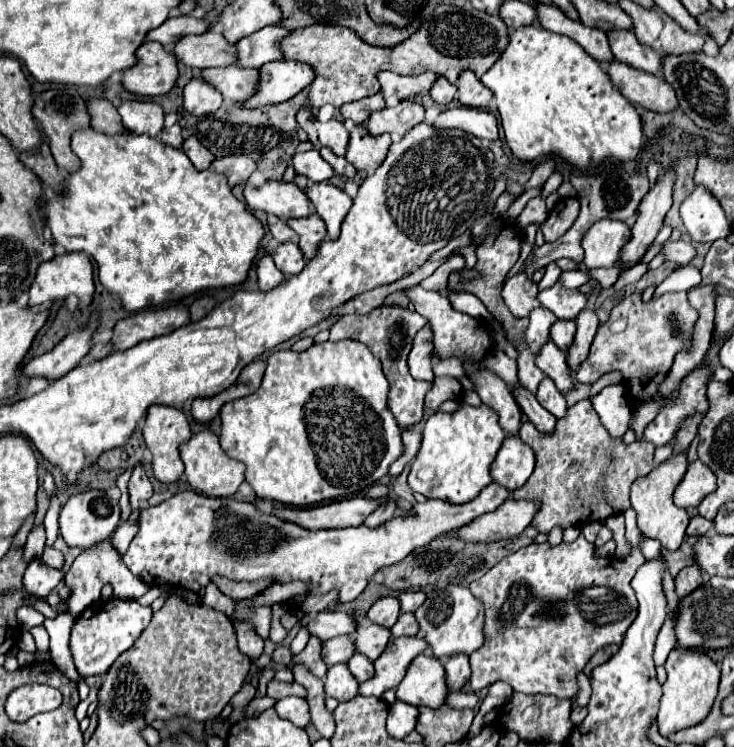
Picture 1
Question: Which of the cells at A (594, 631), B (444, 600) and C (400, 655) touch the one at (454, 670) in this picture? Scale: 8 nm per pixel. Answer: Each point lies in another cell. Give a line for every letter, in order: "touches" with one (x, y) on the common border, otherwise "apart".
A: touches (470, 668)
B: touches (455, 656)
C: apart

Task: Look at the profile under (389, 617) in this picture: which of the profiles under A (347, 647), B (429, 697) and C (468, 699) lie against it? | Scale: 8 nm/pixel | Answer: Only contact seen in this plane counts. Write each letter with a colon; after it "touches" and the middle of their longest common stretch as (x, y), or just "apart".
A: apart
B: apart
C: apart

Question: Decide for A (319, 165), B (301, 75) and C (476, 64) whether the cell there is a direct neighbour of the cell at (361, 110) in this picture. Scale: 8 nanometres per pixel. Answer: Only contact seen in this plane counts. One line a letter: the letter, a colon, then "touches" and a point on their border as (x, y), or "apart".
A: apart
B: apart
C: touches (359, 99)

